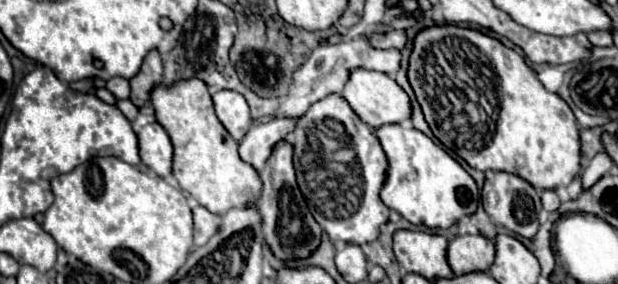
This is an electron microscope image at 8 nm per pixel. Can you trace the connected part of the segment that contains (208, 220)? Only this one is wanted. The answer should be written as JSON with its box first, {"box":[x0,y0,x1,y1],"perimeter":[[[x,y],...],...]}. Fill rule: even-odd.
{"box":[191,203,221,247],"perimeter":[[[191,203],[191,211],[193,211],[193,247],[201,247],[217,231],[221,217],[207,211],[199,203]]]}

